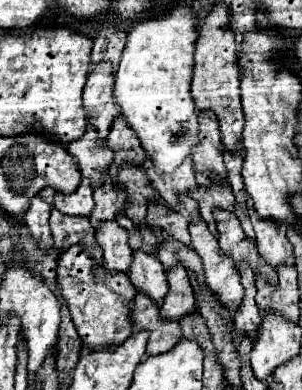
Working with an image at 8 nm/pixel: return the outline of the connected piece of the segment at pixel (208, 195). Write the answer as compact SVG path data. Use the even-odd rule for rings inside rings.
M217 182L211 186L199 186L199 188L191 190L189 196L193 200L197 200L201 218L209 224L209 230L217 236L217 224L213 218L213 208L223 208L223 210L233 212L233 194L231 194L227 182Z

